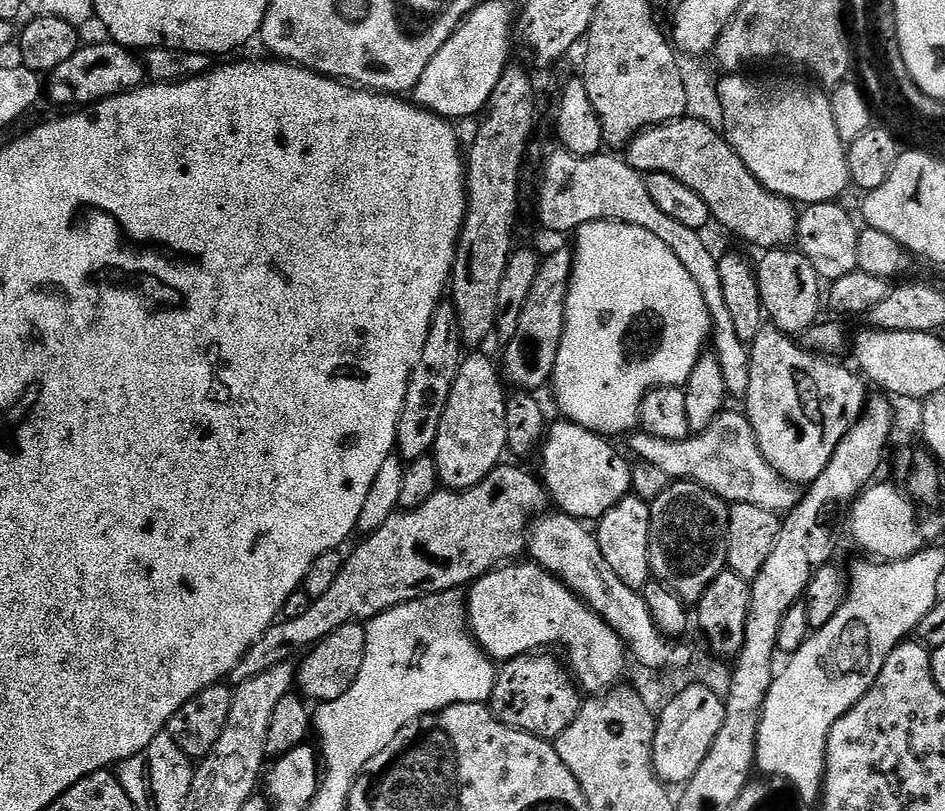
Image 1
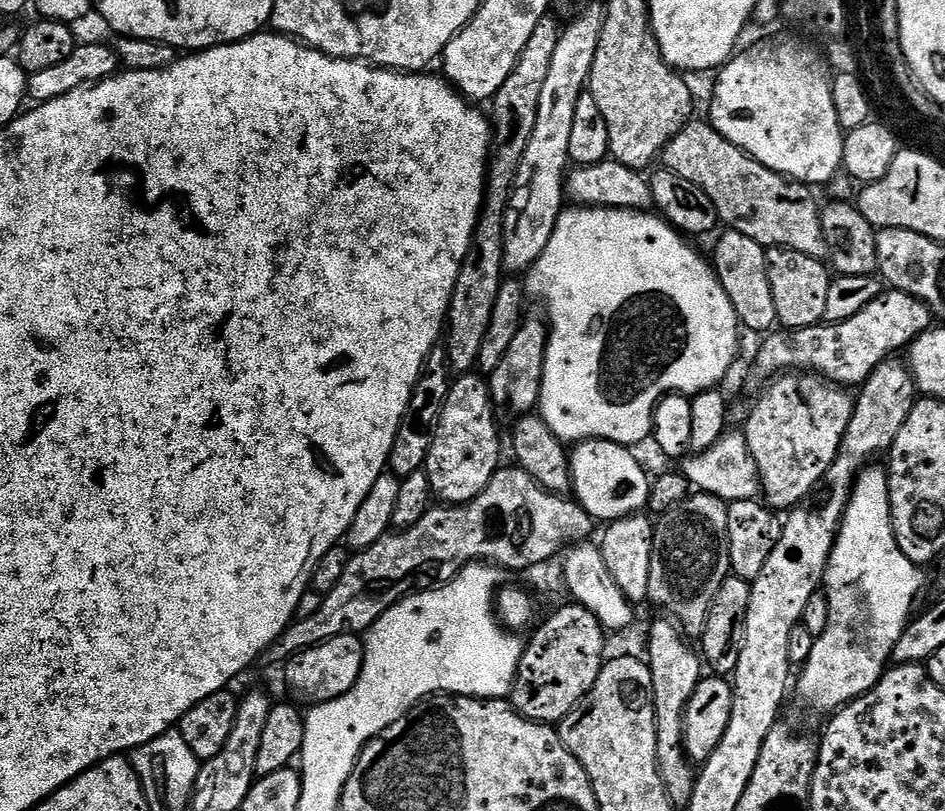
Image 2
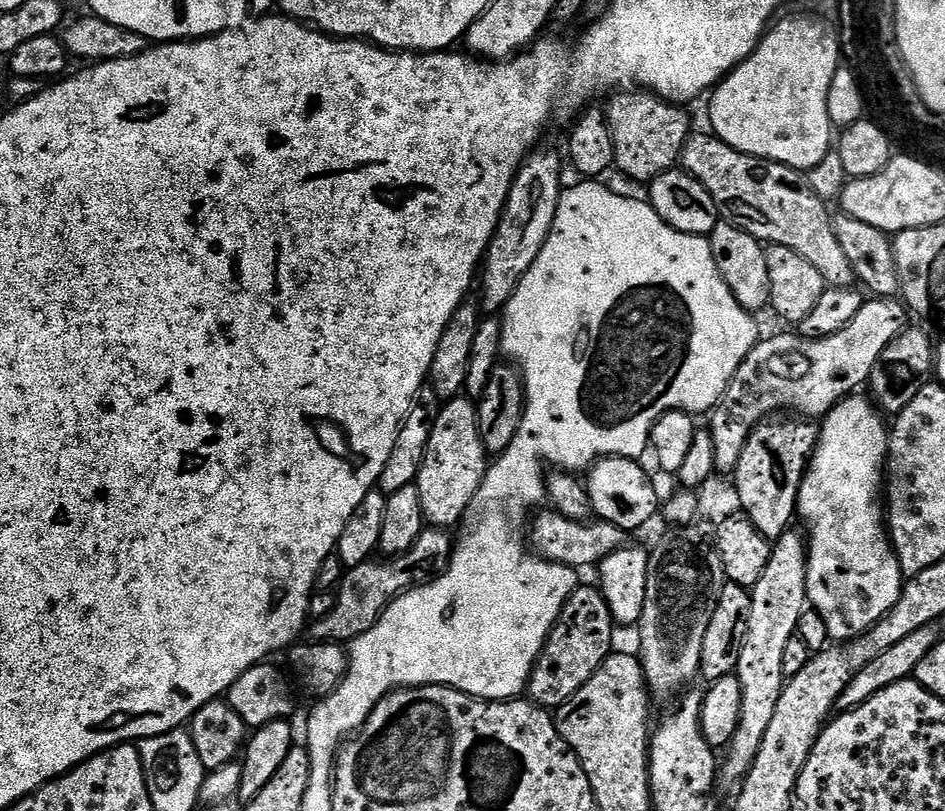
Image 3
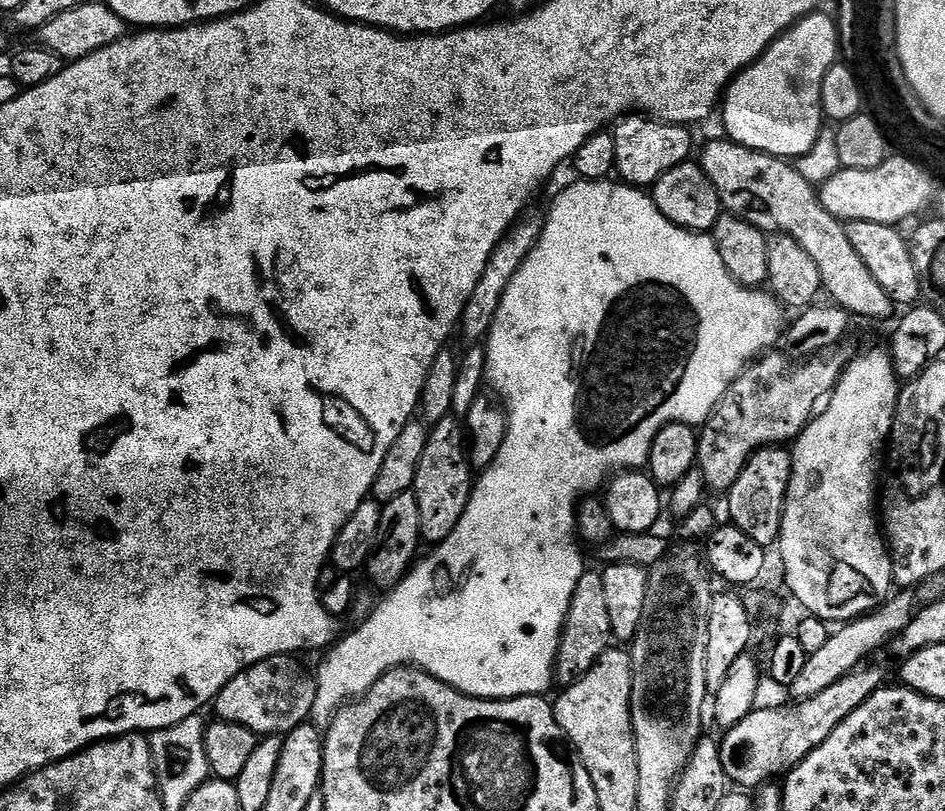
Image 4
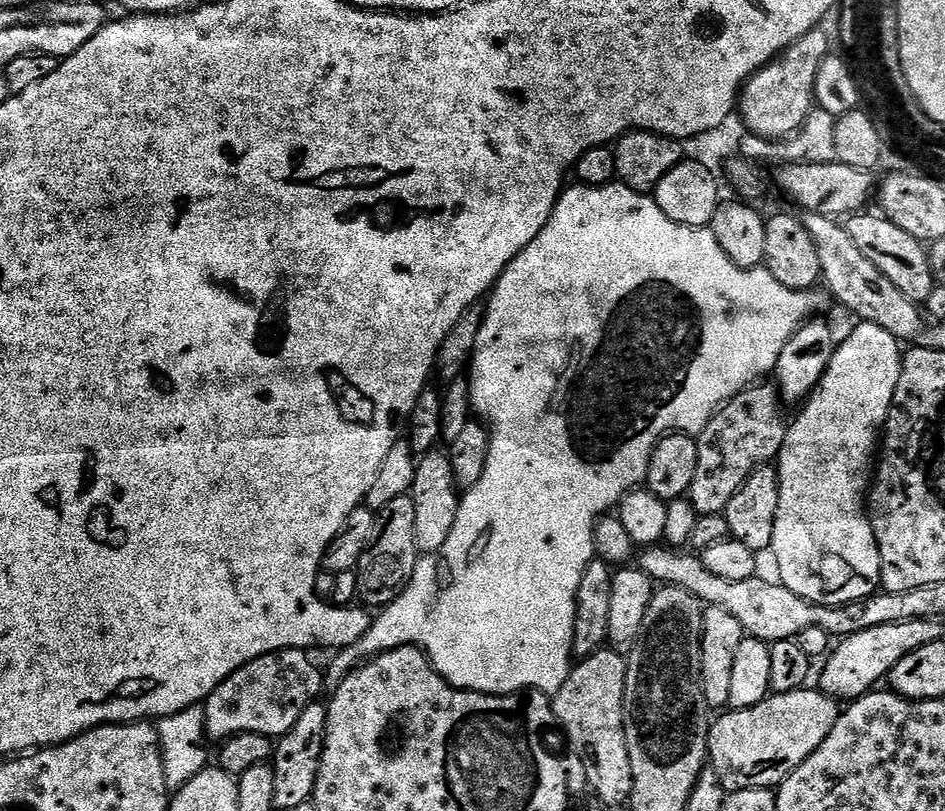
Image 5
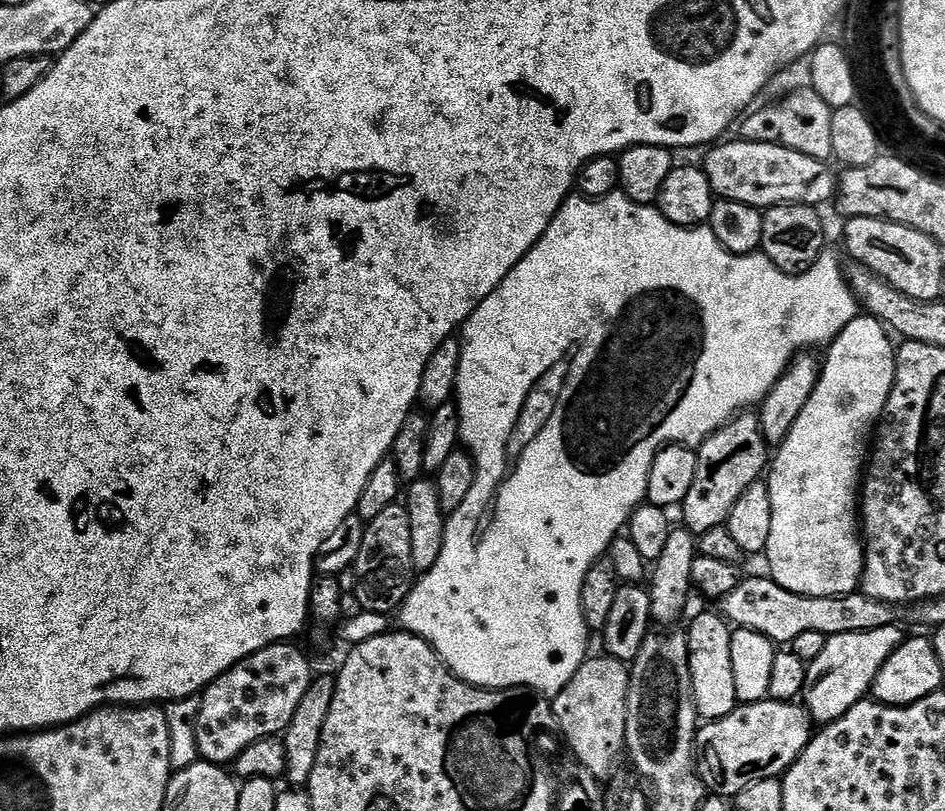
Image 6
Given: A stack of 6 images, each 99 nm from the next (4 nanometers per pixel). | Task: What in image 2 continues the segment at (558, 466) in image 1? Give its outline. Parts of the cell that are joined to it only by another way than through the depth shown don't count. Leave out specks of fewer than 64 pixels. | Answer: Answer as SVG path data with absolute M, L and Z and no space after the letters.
M581 440L571 449L568 465L572 471L574 499L592 515L593 520L621 520L647 509L652 489L650 476L644 473L639 458L632 452L635 451L631 447L609 440Z

